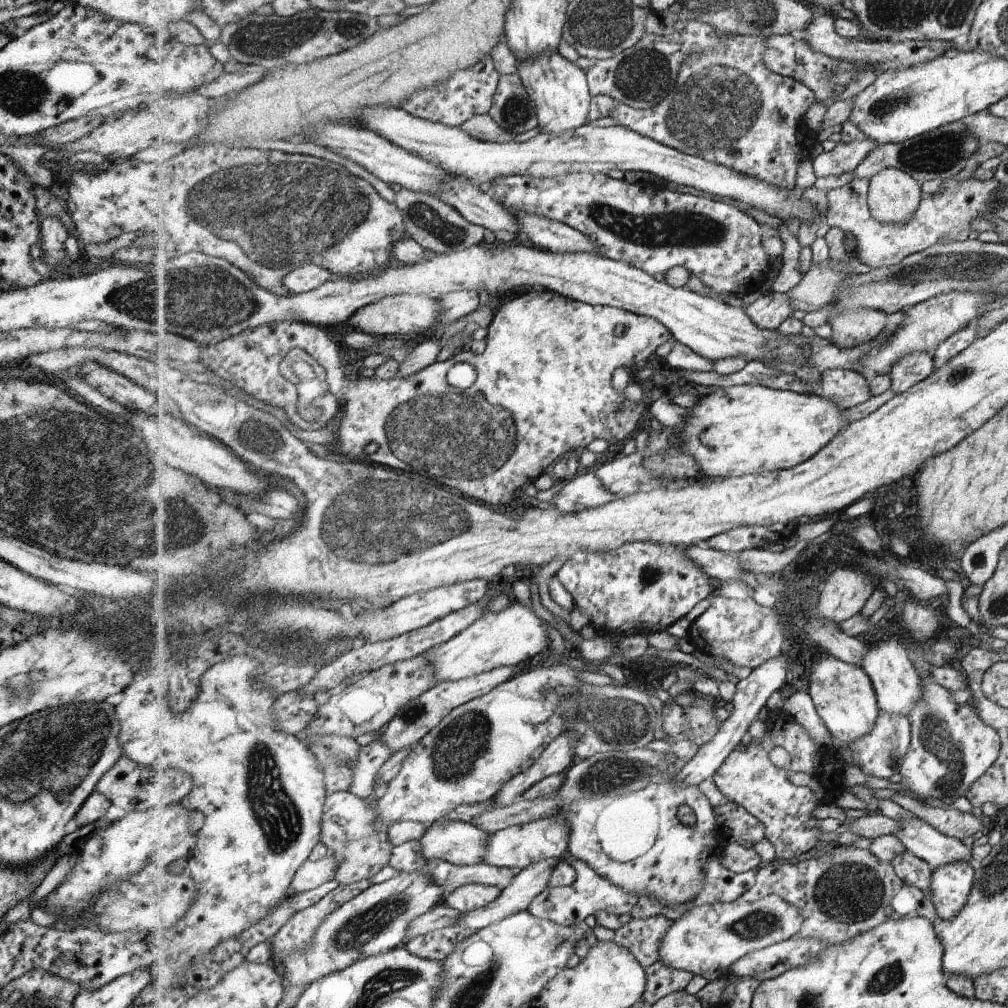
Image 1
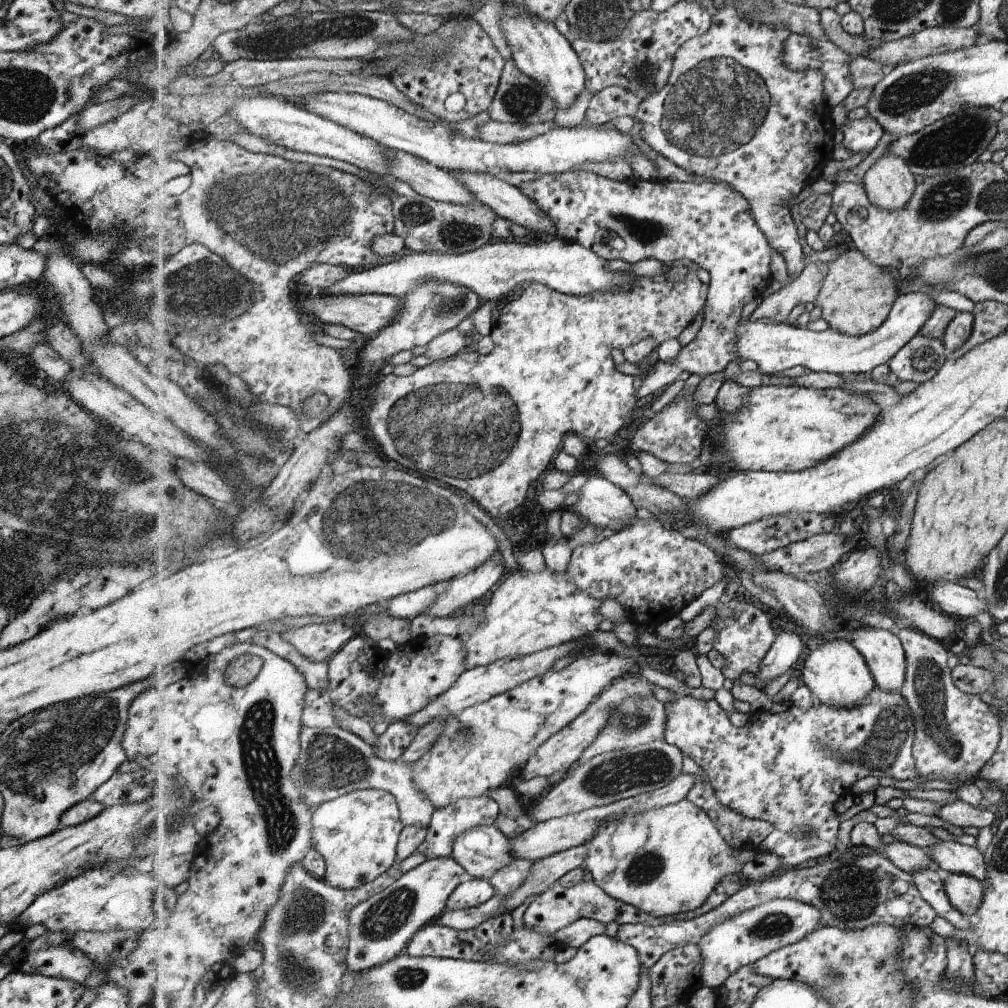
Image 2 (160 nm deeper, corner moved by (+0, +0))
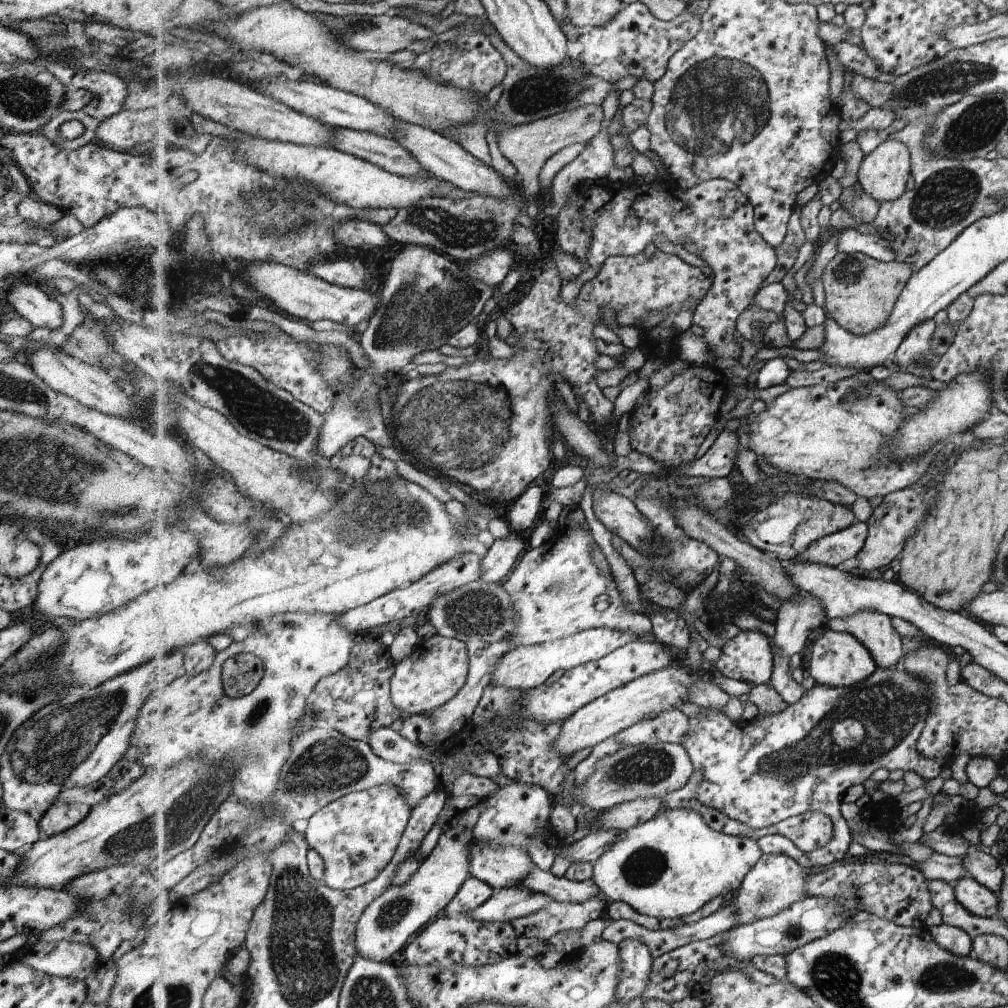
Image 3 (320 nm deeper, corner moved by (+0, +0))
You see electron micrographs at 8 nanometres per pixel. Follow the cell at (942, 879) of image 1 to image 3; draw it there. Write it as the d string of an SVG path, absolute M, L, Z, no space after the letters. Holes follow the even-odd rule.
M971 876L963 877L953 886L958 902L969 912L980 917L995 917L999 914L1000 898L978 879Z

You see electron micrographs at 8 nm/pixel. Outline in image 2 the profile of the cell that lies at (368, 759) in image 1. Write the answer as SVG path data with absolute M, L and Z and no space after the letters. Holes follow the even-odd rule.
M407 720L391 723L385 732L379 735L379 742L373 746L375 756L388 761L401 758L416 741L419 733L420 730Z

